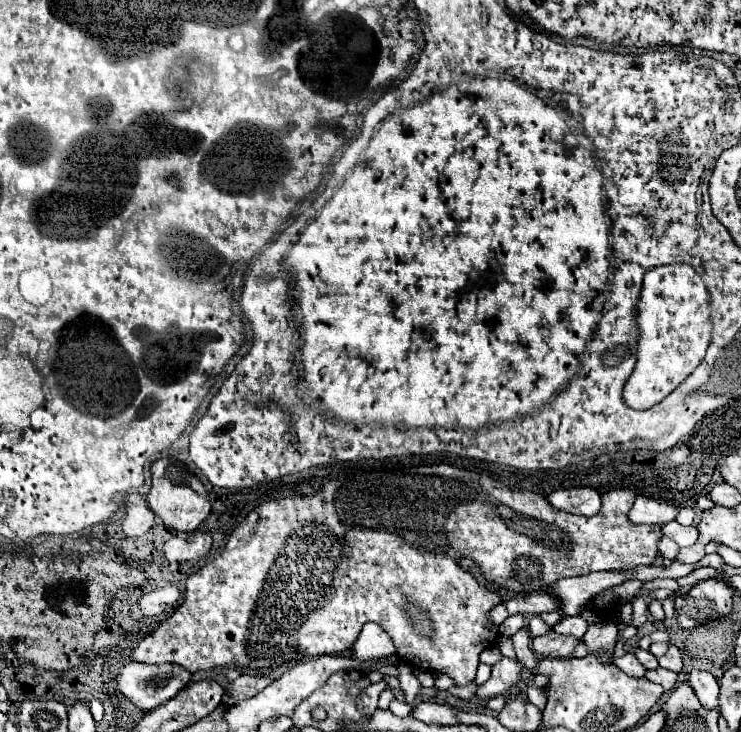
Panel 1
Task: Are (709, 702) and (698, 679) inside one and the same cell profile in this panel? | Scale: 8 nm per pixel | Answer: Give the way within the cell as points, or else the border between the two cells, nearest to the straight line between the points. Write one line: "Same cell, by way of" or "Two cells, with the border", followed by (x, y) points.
Same cell, by way of (701, 690)

